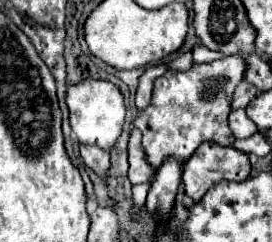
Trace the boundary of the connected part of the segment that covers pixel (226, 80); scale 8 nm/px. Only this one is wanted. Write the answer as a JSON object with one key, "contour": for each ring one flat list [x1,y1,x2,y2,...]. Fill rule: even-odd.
{"contour":[[230,55,230,59,196,63,188,71,166,71,154,81,150,105,136,111,134,119,134,127,144,133,142,147,152,167,158,167,166,157,176,157,184,163,204,141,214,141,218,145,234,143,228,127,228,113,232,91,244,77,244,69,240,75,240,67,246,69,244,57]]}

